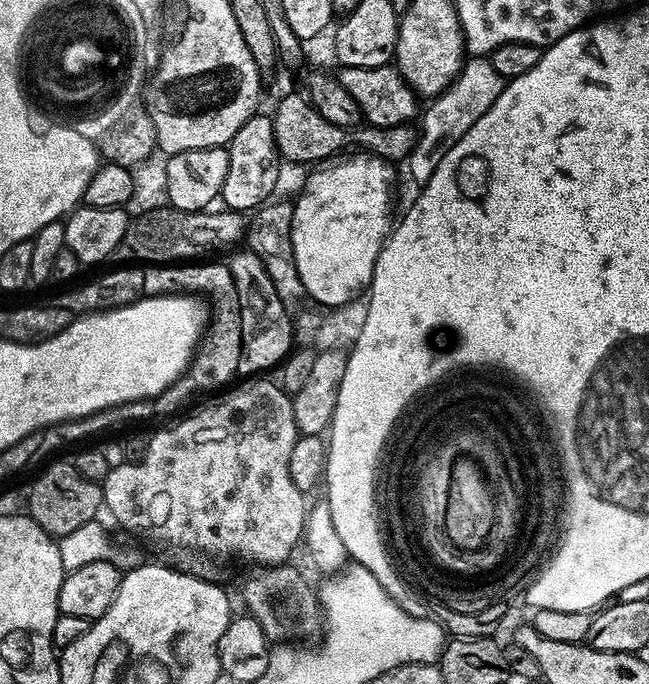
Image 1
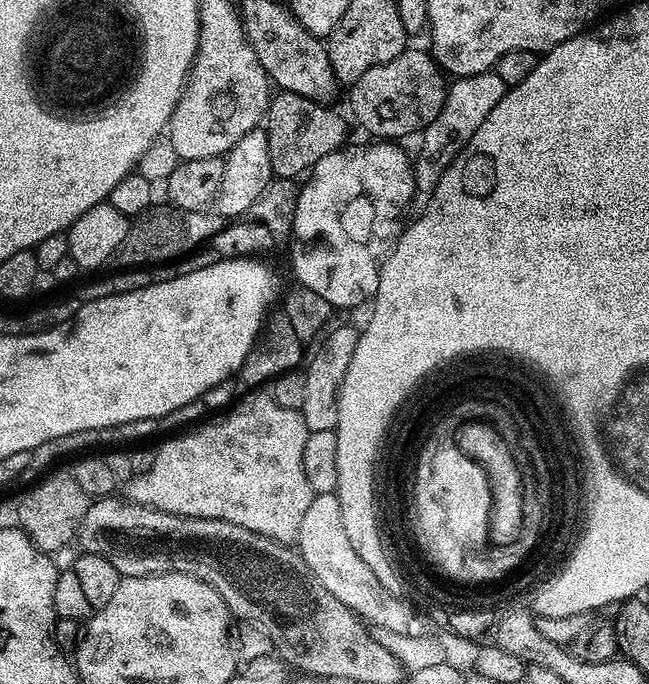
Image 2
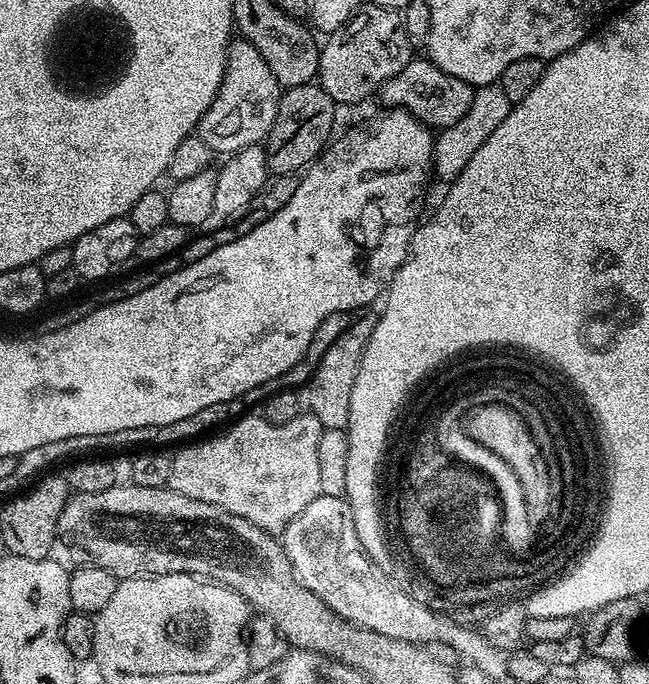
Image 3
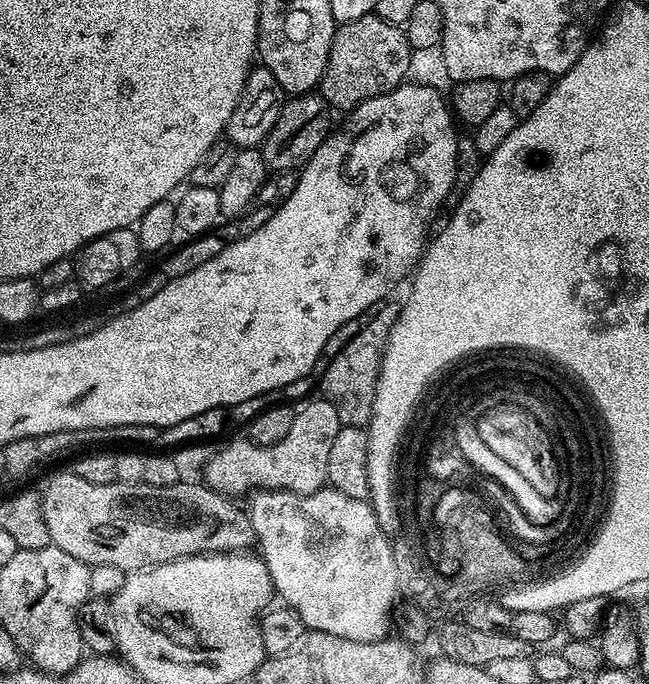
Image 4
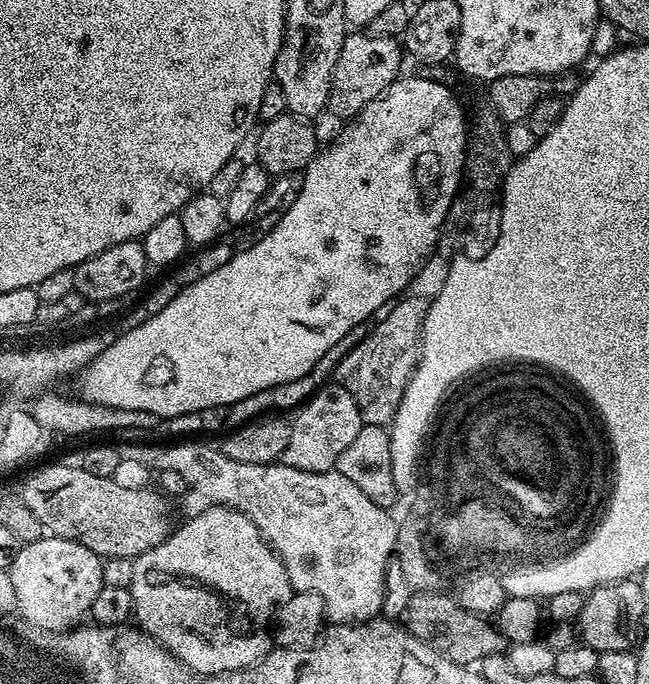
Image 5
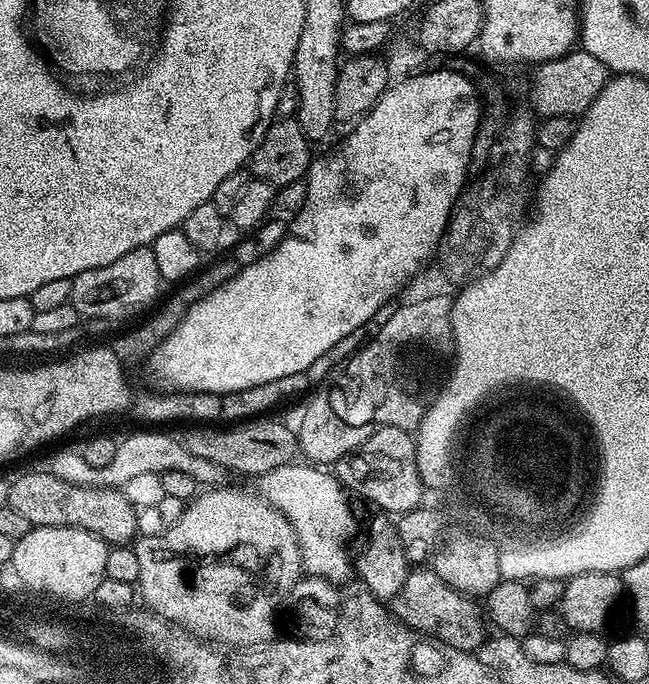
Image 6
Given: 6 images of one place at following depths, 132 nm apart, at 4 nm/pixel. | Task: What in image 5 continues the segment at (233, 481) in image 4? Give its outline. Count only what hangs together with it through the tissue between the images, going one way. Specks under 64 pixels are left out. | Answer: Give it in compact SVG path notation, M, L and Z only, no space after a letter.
M339 382L321 387L295 409L294 415L296 417L290 420L292 433L282 463L307 472L333 471L338 462L338 454L342 454L342 450L346 450L346 446L358 438L358 430L362 430L365 425L358 402Z

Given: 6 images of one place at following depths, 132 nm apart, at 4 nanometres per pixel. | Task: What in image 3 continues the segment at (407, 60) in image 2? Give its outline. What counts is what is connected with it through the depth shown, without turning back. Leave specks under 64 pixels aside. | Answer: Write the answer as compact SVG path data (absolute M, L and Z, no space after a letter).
M413 58L394 78L390 78L380 87L379 99L384 99L385 109L400 108L409 112L414 118L421 120L433 130L441 130L454 126L459 119L465 117L474 101L476 88L462 82L462 78L454 78L454 74L446 74L427 58Z

